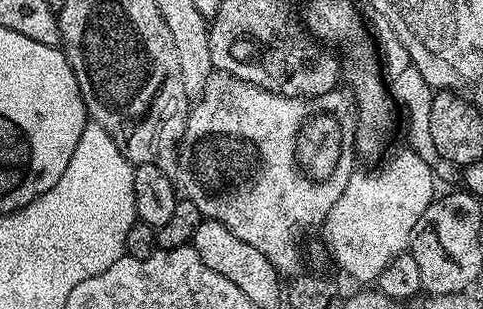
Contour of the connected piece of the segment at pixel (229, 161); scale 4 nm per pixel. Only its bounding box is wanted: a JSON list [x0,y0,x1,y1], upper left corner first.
[175,72,358,275]

